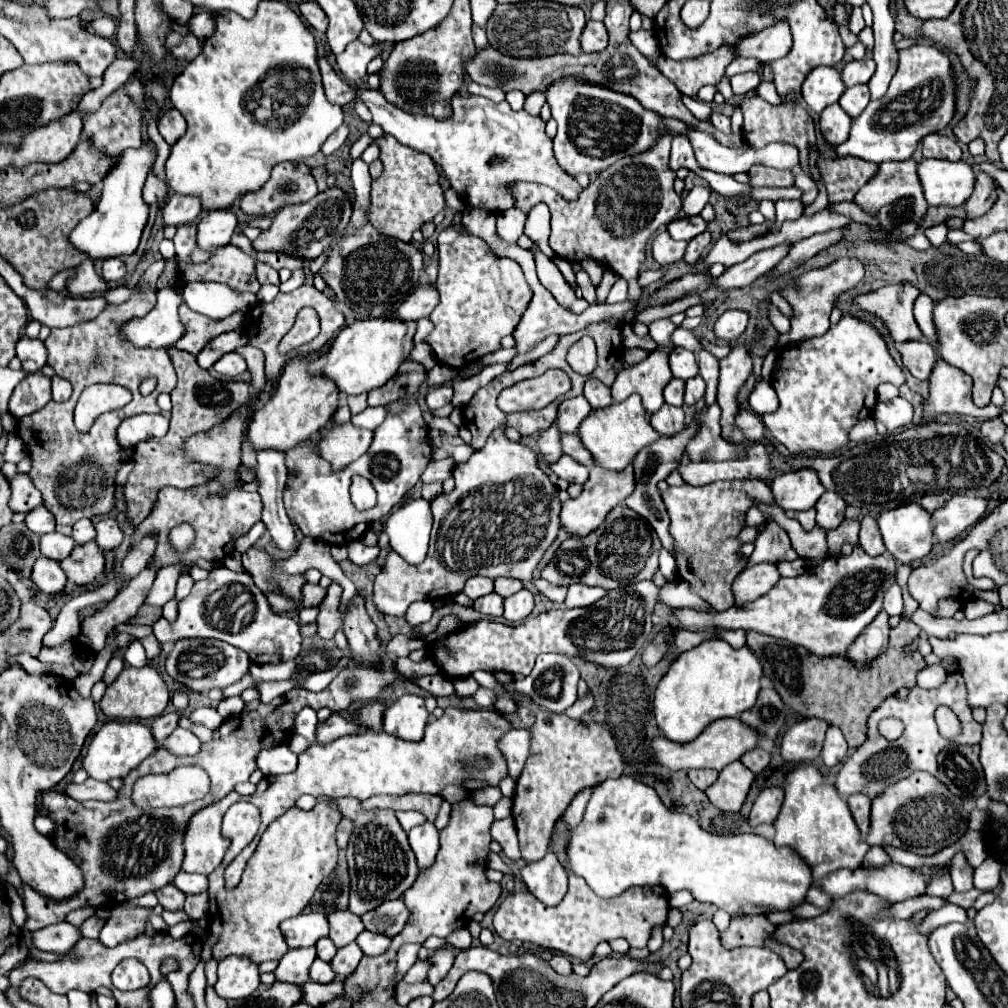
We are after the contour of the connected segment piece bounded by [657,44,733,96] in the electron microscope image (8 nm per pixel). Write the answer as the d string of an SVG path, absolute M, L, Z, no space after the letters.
M725 44L719 50L711 52L715 56L697 56L693 60L669 60L661 56L657 60L657 68L663 76L667 76L685 96L697 96L699 88L707 84L719 84L723 78L725 66L733 62L733 46Z

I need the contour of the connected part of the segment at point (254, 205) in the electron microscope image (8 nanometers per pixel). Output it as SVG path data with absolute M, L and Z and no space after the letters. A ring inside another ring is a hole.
M281 162L271 170L271 178L265 182L263 188L257 192L249 192L240 200L241 210L249 216L267 216L271 212L277 212L285 204L299 204L307 202L317 194L317 182L311 174L311 168L305 162Z

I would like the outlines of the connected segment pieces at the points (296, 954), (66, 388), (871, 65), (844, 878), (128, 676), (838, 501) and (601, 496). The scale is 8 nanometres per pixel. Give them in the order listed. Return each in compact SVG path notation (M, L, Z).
M295 948L289 950L281 960L279 966L275 968L275 978L281 982L291 982L291 984L303 984L309 980L309 968L313 960L317 958L315 948Z
M53 376L53 400L55 402L65 402L71 398L71 384L67 380L63 380L61 376Z
M863 58L863 60L853 60L849 64L845 64L841 78L845 82L845 86L857 86L857 84L867 84L871 80L875 72L875 62L871 58Z
M891 862L891 864L885 864L885 868L877 868L877 870L857 868L857 870L839 870L839 872L833 872L827 878L821 880L821 886L835 900L841 898L841 896L845 896L851 890L867 890L867 892L873 892L873 894L889 900L889 902L901 902L901 900L907 900L907 898L925 894L927 880L929 880L927 874L917 874L917 872L913 872L907 866L901 866L901 864Z
M125 666L123 672L119 674L119 678L107 686L105 696L101 698L99 704L101 704L101 710L107 718L113 718L113 720L133 720L133 718L147 720L147 718L161 716L163 710L167 708L167 702L169 702L167 686L153 666L141 666L141 668Z
M825 492L815 504L815 508L817 508L817 524L825 530L837 528L845 518L845 502L835 492Z
M593 466L587 482L583 484L583 492L577 498L569 498L567 502L563 502L561 526L565 526L573 536L587 536L589 532L597 530L601 526L601 522L605 520L605 516L633 492L635 484L637 484L637 480L635 480L633 466L627 466L625 470L619 470L619 472L611 472L611 470Z

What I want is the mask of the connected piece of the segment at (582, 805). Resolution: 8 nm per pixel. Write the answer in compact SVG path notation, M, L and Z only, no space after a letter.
M585 788L585 790L581 790L581 792L573 798L573 802L569 804L569 808L565 810L563 820L569 824L569 828L571 828L571 830L573 830L573 828L581 822L583 812L585 812L585 808L587 808L587 802L589 802L591 794L593 794L592 788Z

